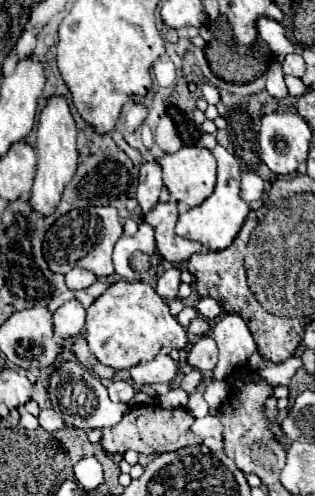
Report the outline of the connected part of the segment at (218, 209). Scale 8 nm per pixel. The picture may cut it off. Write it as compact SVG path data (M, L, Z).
M219 144L213 148L213 156L217 160L217 186L215 186L213 194L203 204L179 214L175 232L181 238L201 242L203 248L215 252L215 250L225 250L227 246L233 244L235 236L239 234L239 230L249 214L249 208L239 196L239 174L241 174L239 160Z

